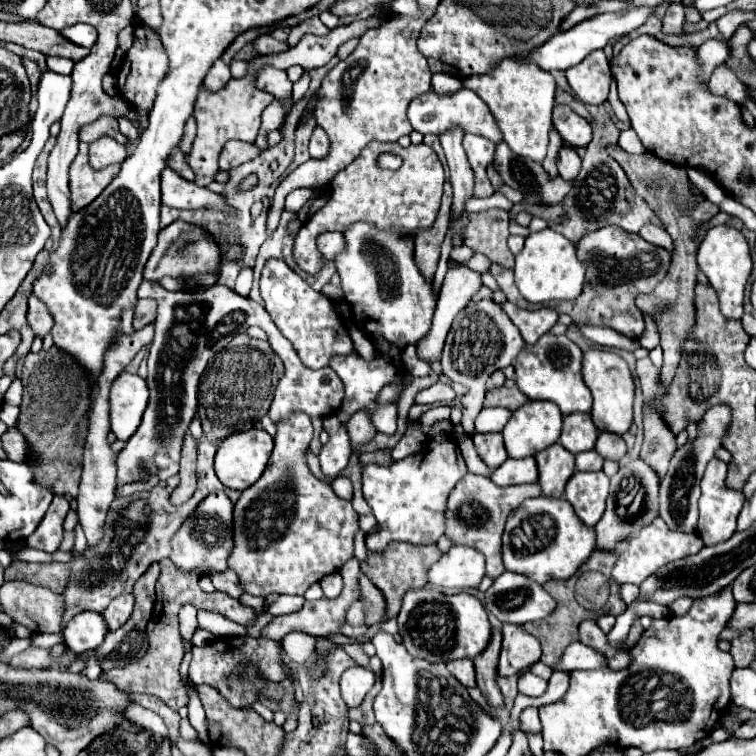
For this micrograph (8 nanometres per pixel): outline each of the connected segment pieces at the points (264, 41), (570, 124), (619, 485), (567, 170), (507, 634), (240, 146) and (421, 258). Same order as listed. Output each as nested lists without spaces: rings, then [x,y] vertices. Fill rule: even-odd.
[[[262,35],[262,37],[258,37],[258,39],[254,41],[254,49],[256,49],[258,53],[282,53],[282,51],[288,49],[288,45],[272,39],[270,35]]]
[[[556,105],[554,107],[554,127],[556,131],[562,135],[562,139],[572,145],[572,147],[586,147],[592,139],[592,129],[590,123],[580,117],[578,113],[574,113],[570,107],[566,105]]]
[[[640,459],[630,461],[620,467],[620,471],[610,481],[610,495],[606,503],[606,511],[596,525],[596,547],[598,549],[614,549],[620,541],[628,541],[638,535],[638,531],[658,517],[658,477],[656,473]]]
[[[562,147],[558,153],[558,173],[564,181],[574,181],[578,171],[581,169],[581,158],[578,157],[576,149]]]
[[[504,625],[502,629],[502,653],[498,663],[498,675],[512,675],[518,673],[522,667],[528,667],[540,659],[540,643],[534,635],[514,627]]]
[[[230,141],[222,149],[220,157],[220,169],[232,169],[238,167],[250,159],[254,159],[260,153],[260,149],[252,143],[242,143],[242,141]]]
[[[446,181],[442,207],[440,207],[440,213],[438,213],[434,225],[426,231],[418,231],[416,239],[414,239],[414,263],[426,279],[432,279],[436,273],[436,267],[438,267],[440,247],[442,247],[442,241],[448,231],[448,223],[450,223],[450,205],[452,205],[452,187]]]

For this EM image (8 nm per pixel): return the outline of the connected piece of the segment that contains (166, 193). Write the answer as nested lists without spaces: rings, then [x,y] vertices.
[[[168,165],[162,171],[162,203],[174,209],[216,209],[228,215],[238,215],[224,195],[182,179]]]

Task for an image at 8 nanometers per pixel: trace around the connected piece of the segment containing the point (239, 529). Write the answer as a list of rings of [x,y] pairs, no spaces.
[[[294,413],[292,417],[276,423],[274,451],[262,473],[262,477],[242,491],[234,505],[234,547],[228,557],[228,567],[238,575],[242,589],[250,595],[266,597],[270,593],[304,595],[312,583],[318,583],[324,575],[340,571],[340,567],[354,557],[354,535],[358,527],[358,513],[350,501],[334,495],[332,487],[316,479],[306,465],[306,449],[312,441],[312,423],[306,413]]]

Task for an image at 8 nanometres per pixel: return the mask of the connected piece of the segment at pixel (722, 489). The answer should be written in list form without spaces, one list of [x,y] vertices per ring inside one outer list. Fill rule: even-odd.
[[[714,457],[708,467],[706,467],[706,473],[702,477],[702,497],[698,501],[700,505],[700,519],[698,519],[698,535],[702,537],[704,545],[716,545],[716,543],[724,543],[728,541],[732,535],[734,535],[734,529],[736,529],[736,517],[744,505],[744,495],[738,493],[738,491],[732,491],[726,487],[724,479],[726,479],[726,471],[728,471],[728,465]]]

